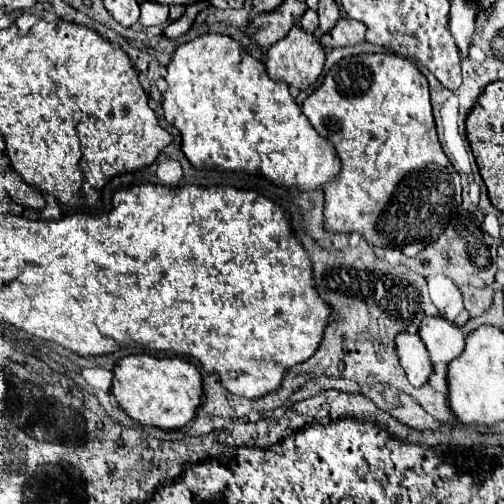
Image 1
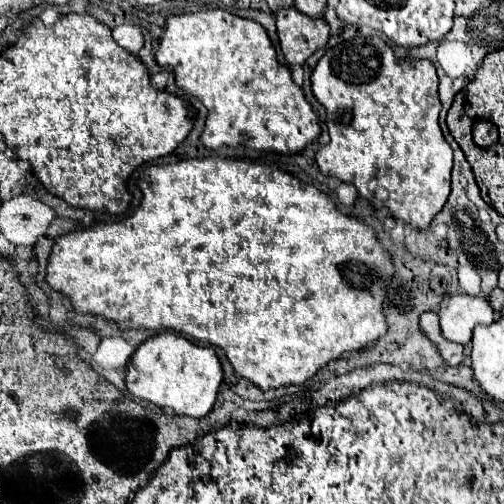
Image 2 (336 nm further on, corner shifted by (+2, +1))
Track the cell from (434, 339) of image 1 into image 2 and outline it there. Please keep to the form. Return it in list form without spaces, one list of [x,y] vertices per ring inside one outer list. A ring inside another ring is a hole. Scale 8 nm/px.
[[[453,294],[445,296],[445,300],[441,302],[439,318],[443,336],[451,342],[467,346],[471,342],[473,328],[477,324],[491,324],[495,320],[495,312],[487,298]]]

